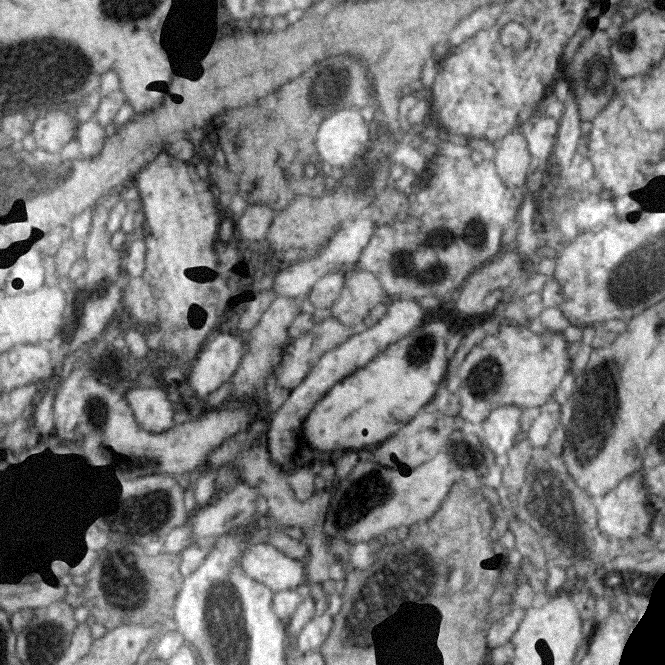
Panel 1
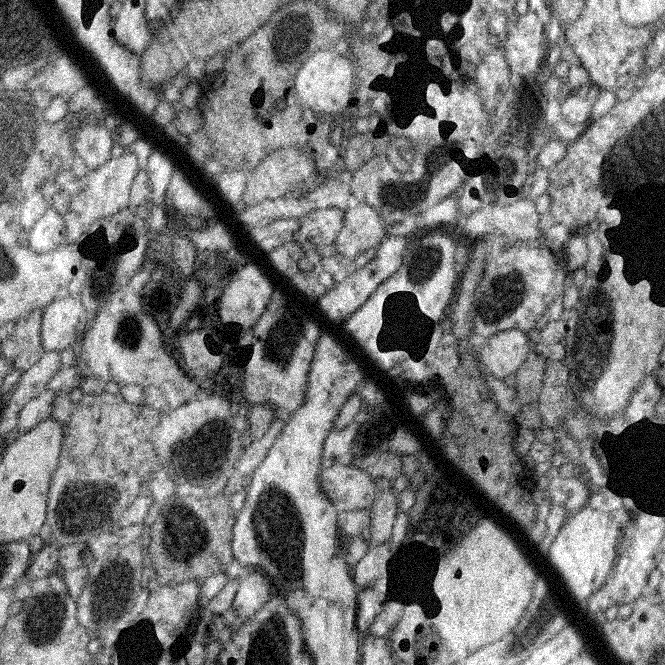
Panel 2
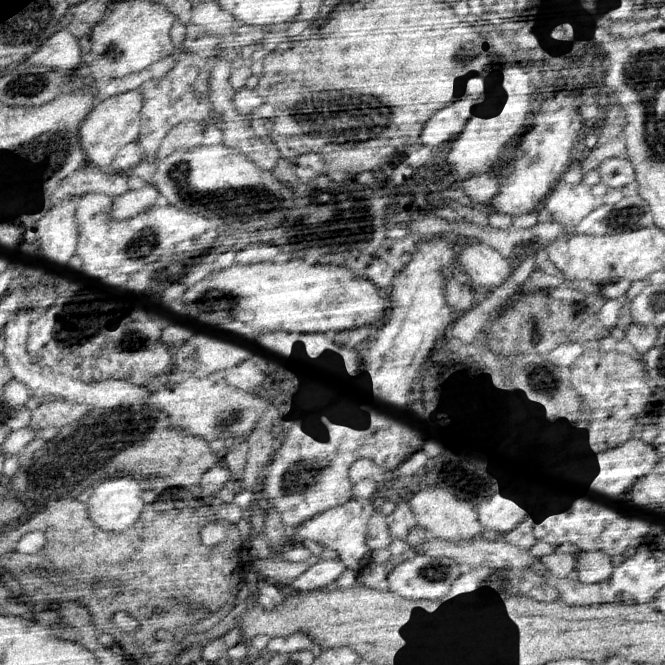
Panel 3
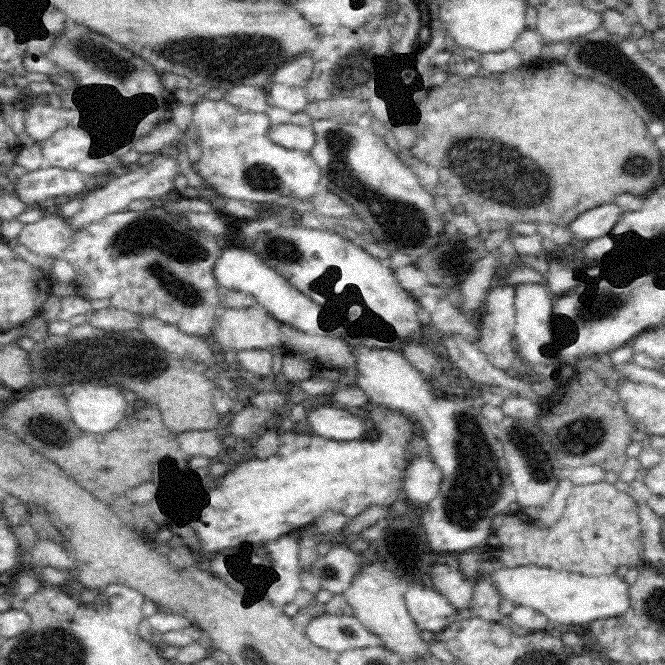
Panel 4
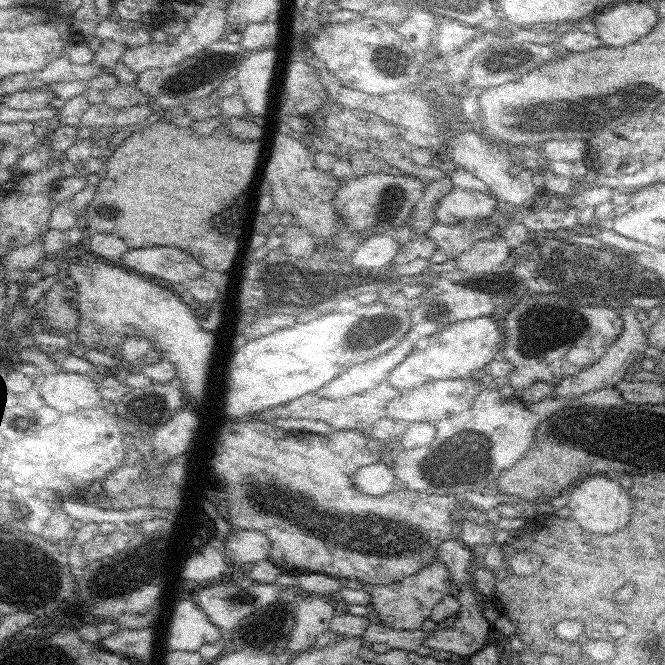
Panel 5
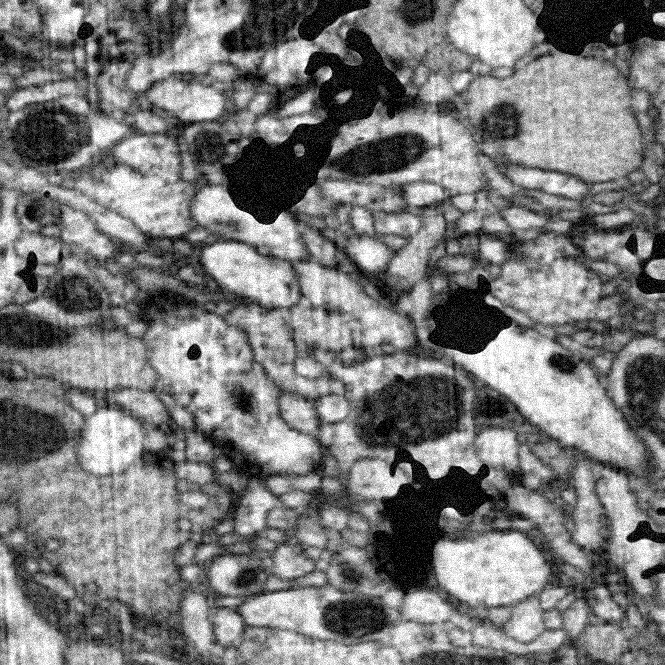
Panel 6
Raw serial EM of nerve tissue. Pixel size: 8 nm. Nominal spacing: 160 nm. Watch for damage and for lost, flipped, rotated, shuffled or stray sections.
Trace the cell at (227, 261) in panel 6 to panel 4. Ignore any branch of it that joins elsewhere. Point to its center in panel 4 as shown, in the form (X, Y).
(238, 270)

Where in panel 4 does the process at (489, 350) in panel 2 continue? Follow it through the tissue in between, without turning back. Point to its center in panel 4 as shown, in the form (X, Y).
(301, 139)

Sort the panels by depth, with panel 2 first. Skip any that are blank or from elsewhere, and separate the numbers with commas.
2, 1, 4, 3, 5, 6

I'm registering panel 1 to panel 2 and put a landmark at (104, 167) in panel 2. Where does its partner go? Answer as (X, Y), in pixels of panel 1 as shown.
(84, 229)

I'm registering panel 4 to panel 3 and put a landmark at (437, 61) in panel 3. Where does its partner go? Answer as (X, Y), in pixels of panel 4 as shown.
(601, 164)

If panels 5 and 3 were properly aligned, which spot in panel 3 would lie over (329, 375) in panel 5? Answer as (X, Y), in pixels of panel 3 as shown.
(289, 329)

